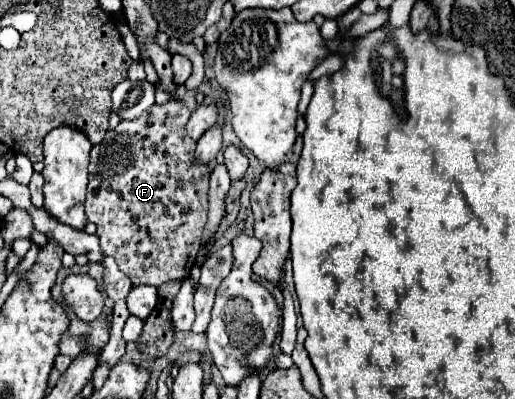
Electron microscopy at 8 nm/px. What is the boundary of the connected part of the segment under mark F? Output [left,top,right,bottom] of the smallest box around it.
[86,102,208,286]

